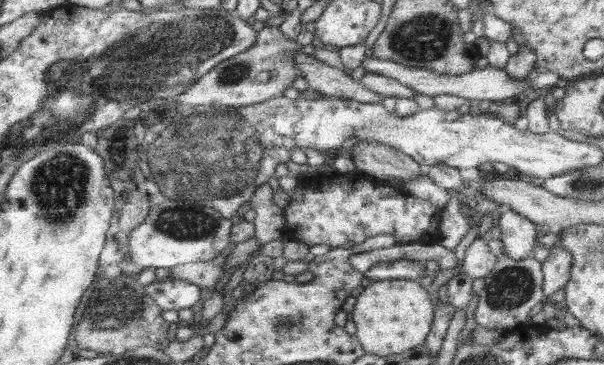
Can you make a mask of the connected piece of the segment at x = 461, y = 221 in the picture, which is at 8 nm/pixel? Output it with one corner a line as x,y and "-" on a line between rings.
448,190
448,192
451,198
449,198
449,204
445,208
442,224
439,224
439,230
441,230
441,241
439,243
452,250
461,244
463,236
471,230
471,224
469,224
465,215
461,213
464,206
459,190

